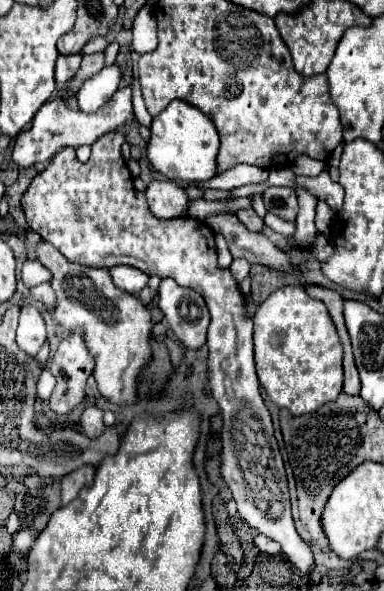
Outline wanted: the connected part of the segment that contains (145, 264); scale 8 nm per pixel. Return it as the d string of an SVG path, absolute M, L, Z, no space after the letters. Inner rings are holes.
M109 132L101 136L91 146L91 158L87 162L79 162L73 148L63 148L53 156L47 168L37 174L29 188L21 196L21 208L25 212L27 224L35 230L41 238L51 242L69 262L83 264L83 266L97 266L97 268L113 268L113 266L133 266L147 276L171 276L177 284L197 290L209 308L211 324L207 332L209 344L209 386L211 394L217 400L223 416L223 454L221 454L221 474L227 482L233 500L237 502L239 516L257 532L269 536L271 540L279 542L283 554L303 572L311 574L313 570L313 556L307 542L301 540L293 526L291 518L291 504L289 504L289 490L287 490L287 476L283 458L279 454L277 440L273 436L273 424L269 410L259 392L259 380L255 372L255 358L253 358L253 318L249 314L247 296L241 292L237 280L233 278L229 268L221 268L217 262L215 250L215 232L199 220L193 218L173 218L161 220L149 212L145 194L135 194L133 176L121 156L121 144L125 142L123 132Z

